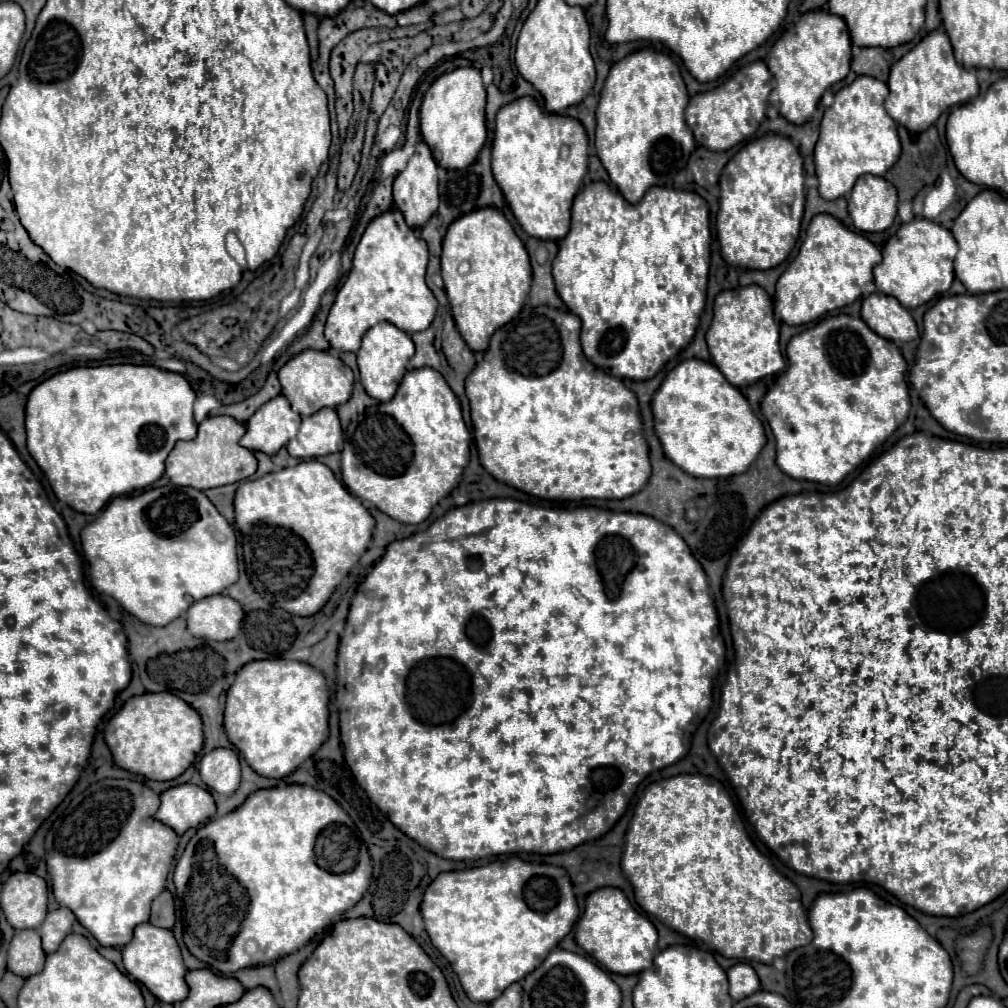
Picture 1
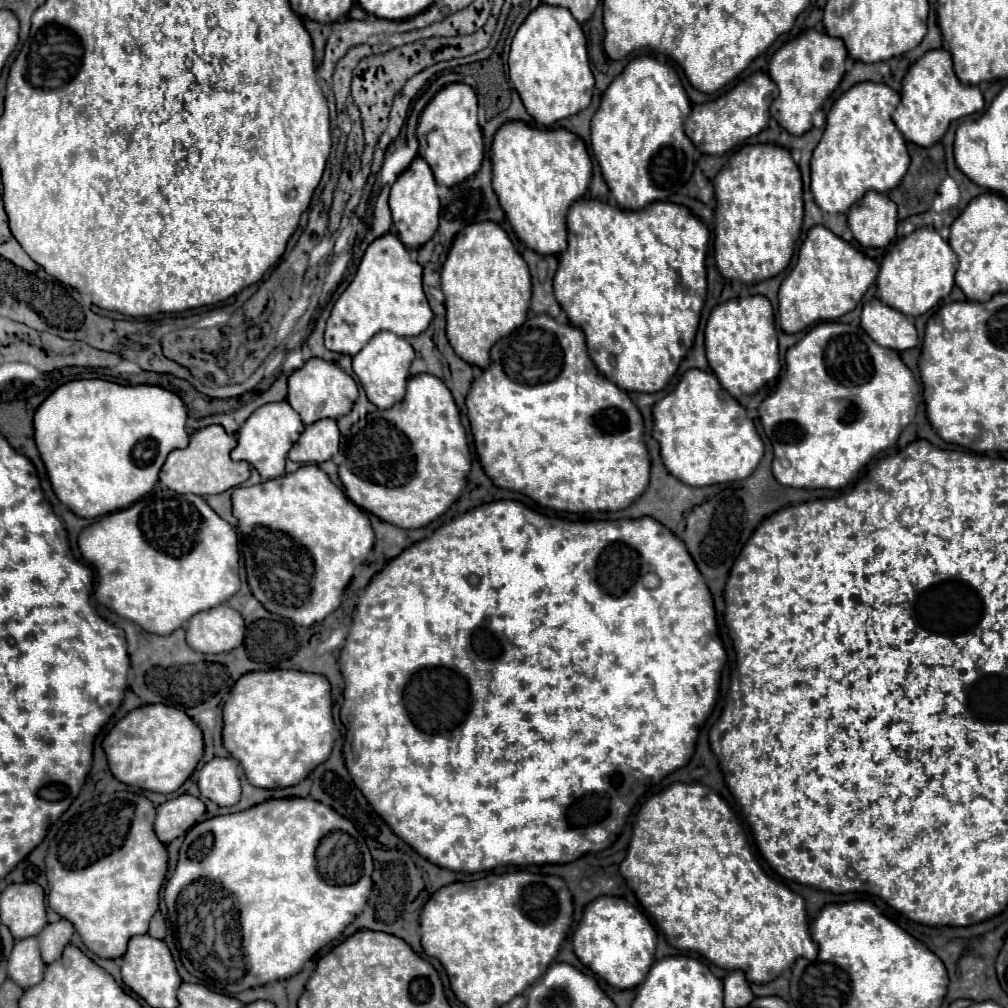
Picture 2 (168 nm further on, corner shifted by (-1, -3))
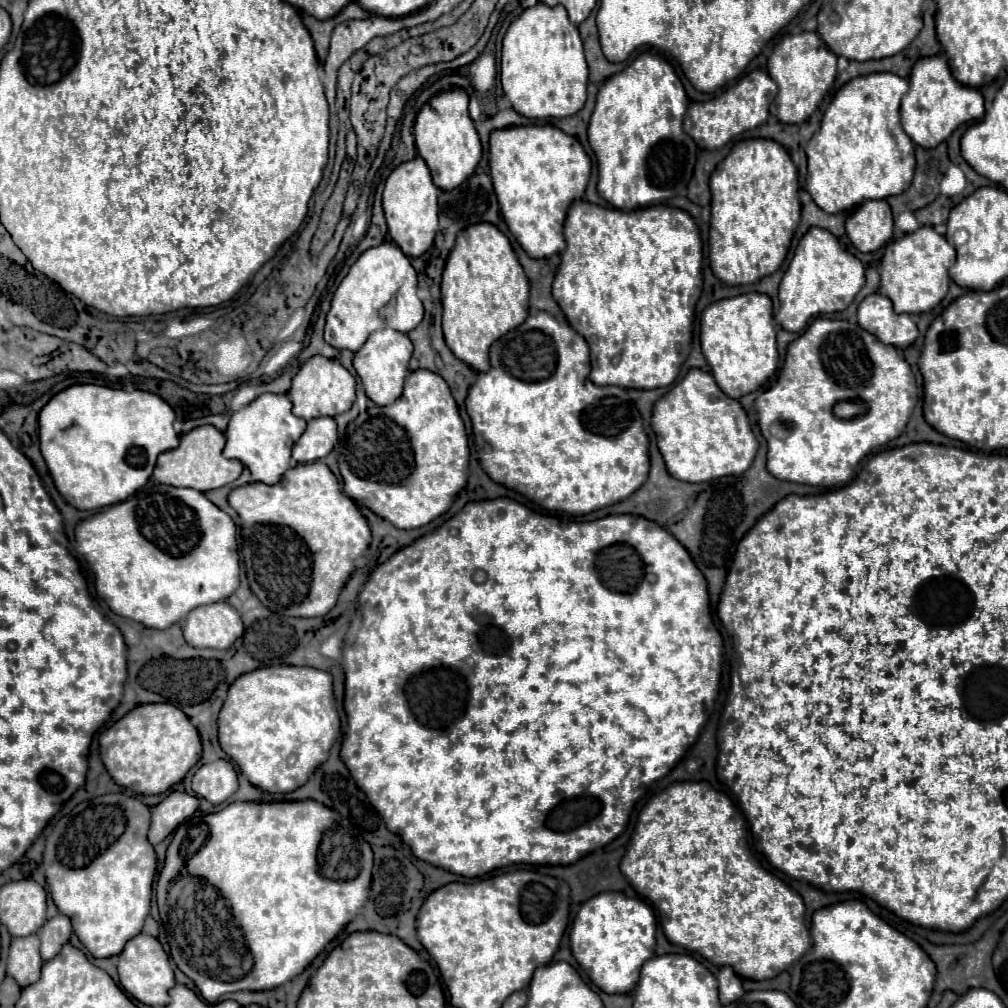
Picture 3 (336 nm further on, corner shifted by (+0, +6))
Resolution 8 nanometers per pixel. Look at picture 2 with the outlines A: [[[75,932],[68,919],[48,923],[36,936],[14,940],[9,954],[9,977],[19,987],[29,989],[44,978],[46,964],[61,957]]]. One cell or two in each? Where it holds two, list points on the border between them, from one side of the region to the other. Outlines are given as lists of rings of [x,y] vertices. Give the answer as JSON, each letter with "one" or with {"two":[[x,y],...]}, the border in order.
{"A":{"two":[[36,936],[40,956],[45,964]]}}

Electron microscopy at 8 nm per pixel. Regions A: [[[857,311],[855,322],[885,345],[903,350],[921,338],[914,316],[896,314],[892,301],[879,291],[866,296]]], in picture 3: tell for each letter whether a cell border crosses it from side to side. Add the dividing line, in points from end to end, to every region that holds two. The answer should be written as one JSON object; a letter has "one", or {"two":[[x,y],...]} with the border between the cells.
{"A":"one"}

